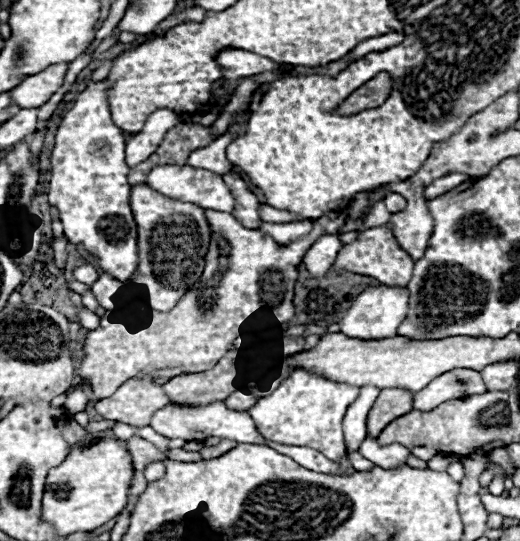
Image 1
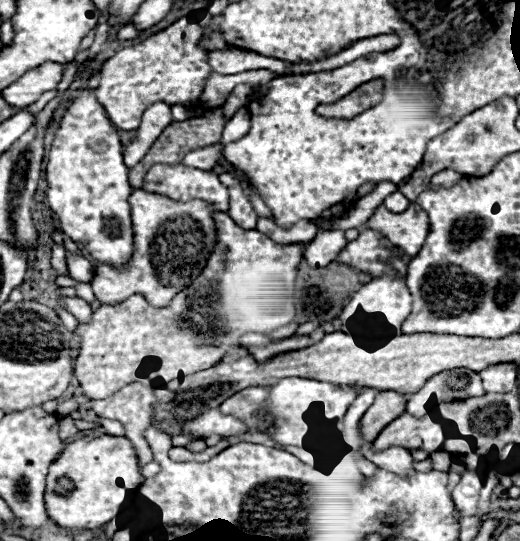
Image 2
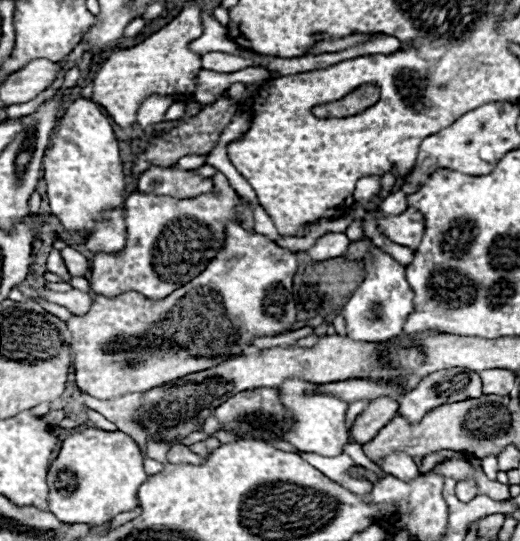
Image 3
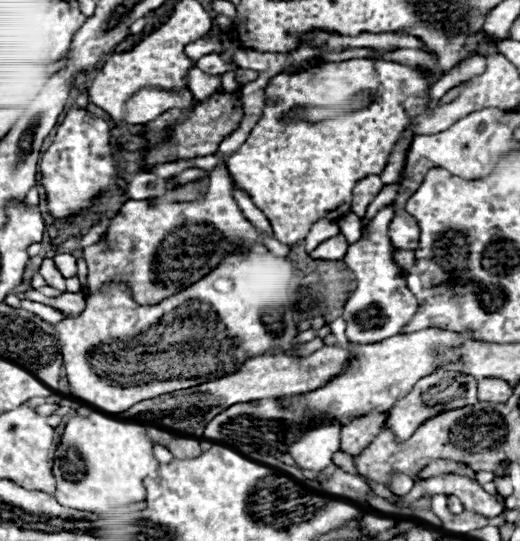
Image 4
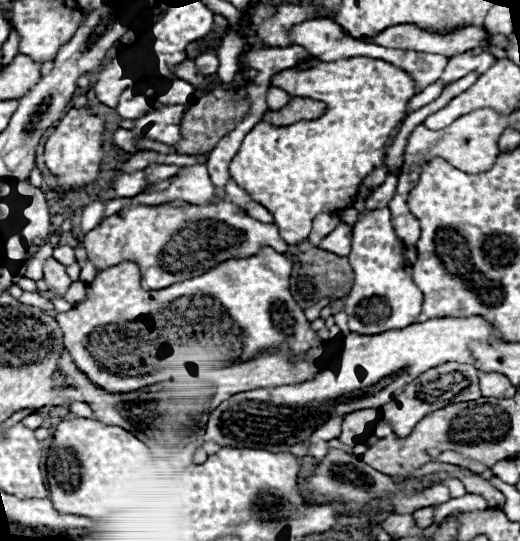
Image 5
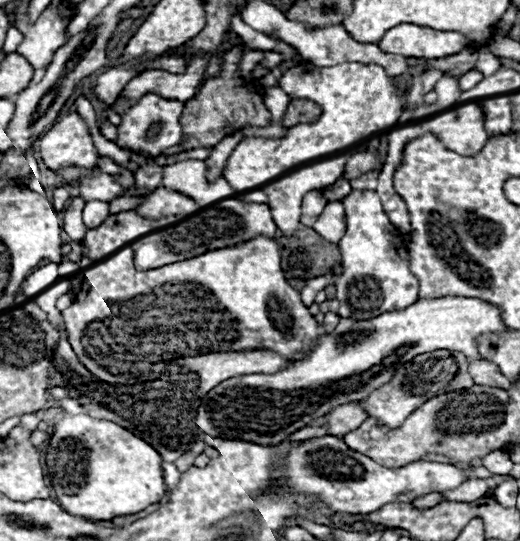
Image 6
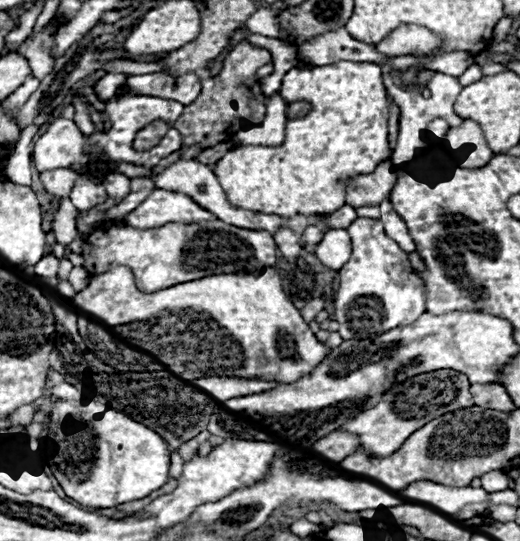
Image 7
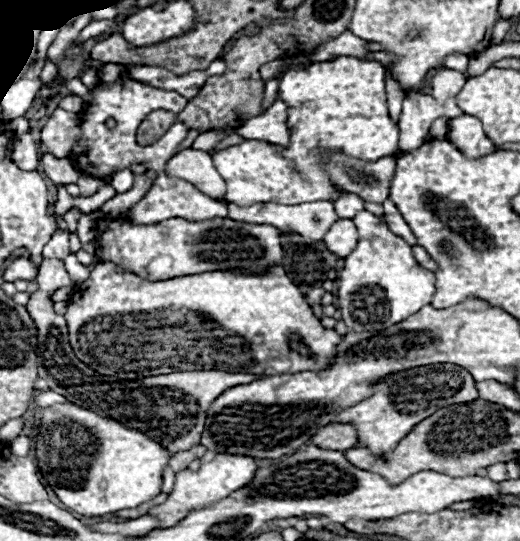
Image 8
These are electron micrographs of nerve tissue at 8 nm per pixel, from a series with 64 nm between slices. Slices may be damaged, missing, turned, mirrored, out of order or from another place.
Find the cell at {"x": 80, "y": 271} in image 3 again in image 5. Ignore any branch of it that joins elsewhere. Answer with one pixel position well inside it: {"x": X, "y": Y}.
{"x": 65, "y": 255}

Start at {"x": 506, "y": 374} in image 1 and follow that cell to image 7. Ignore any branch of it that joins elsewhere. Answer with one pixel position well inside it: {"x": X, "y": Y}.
{"x": 496, "y": 397}

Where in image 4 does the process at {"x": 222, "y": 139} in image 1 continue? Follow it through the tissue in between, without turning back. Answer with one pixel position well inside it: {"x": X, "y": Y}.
{"x": 171, "y": 170}

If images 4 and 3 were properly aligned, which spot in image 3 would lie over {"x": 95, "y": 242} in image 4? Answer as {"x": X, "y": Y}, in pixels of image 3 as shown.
{"x": 98, "y": 236}

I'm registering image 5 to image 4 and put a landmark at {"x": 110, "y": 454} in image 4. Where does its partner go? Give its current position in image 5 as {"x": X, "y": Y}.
{"x": 105, "y": 465}

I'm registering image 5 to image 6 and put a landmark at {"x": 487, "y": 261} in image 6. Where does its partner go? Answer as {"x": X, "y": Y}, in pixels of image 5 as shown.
{"x": 494, "y": 275}

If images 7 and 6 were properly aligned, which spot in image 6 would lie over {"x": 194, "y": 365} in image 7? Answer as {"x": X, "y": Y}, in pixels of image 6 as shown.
{"x": 190, "y": 342}

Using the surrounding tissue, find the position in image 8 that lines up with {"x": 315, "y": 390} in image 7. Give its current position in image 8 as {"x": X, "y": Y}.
{"x": 322, "y": 379}

